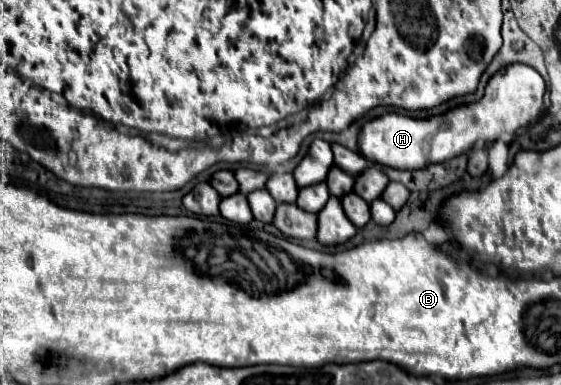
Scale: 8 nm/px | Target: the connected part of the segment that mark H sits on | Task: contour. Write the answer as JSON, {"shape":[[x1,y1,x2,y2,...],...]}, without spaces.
{"shape":[[508,65,488,81,486,93,480,101,458,105,442,115,432,115,428,119,412,119,400,113,386,113,378,119,366,121,358,137,360,153,370,161,378,161,380,165,390,165,396,169,422,169,434,163,450,161,470,151,476,141,492,143,502,133,514,133,518,127,536,119,542,113,544,89,544,79,536,69,528,65]]}

